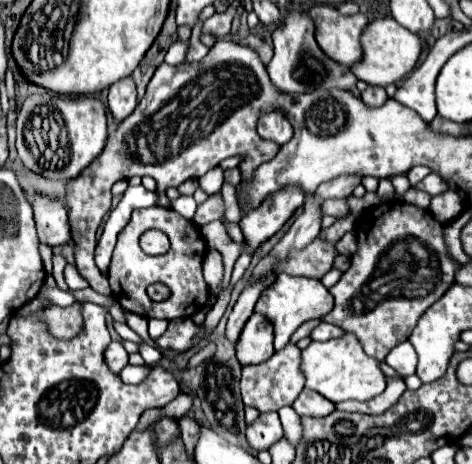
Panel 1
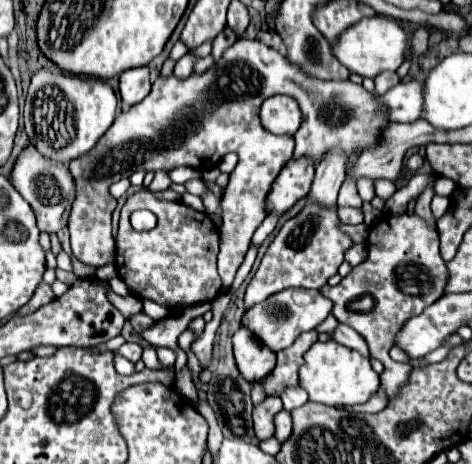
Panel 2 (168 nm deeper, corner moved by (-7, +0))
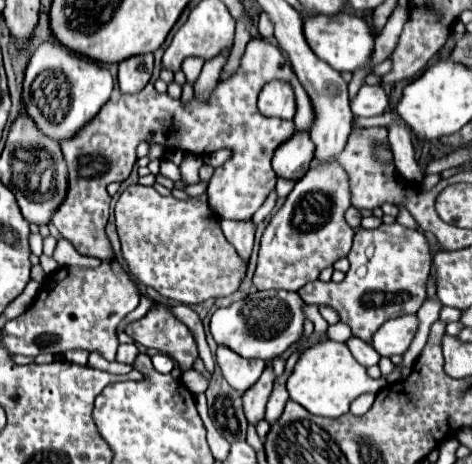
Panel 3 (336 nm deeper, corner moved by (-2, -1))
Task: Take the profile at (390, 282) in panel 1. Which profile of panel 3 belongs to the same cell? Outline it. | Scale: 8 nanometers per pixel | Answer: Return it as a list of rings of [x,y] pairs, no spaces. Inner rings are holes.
[[[392,223],[392,225],[380,225],[378,229],[360,229],[354,235],[354,245],[348,253],[348,261],[350,261],[350,271],[346,273],[346,279],[342,283],[324,283],[320,279],[310,281],[308,285],[304,285],[298,295],[302,297],[304,303],[314,303],[314,305],[330,305],[340,313],[340,321],[352,327],[352,335],[360,337],[364,341],[370,343],[374,331],[388,319],[400,317],[400,315],[410,315],[416,313],[420,309],[420,305],[426,299],[426,279],[430,275],[430,265],[432,265],[432,257],[430,257],[430,247],[428,241],[424,237],[424,233],[420,231],[412,231],[400,223]]]

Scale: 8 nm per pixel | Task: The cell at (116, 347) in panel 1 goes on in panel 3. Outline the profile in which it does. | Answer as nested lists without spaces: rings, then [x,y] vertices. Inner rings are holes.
[[[120,345],[118,353],[116,353],[116,361],[132,365],[134,359],[136,359],[136,355],[138,355],[138,347],[136,345]]]

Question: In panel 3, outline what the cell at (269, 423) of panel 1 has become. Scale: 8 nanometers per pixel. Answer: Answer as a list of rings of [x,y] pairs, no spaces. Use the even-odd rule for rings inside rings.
[[[266,365],[260,379],[244,393],[242,399],[244,399],[244,413],[246,413],[248,423],[256,425],[264,417],[264,407],[266,407],[266,401],[268,401],[268,397],[272,393],[274,379],[276,379],[274,369],[270,365]]]

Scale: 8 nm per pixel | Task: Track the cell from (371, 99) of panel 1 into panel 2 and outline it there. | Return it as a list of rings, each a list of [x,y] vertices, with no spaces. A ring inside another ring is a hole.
[[[381,72],[379,78],[375,78],[375,94],[383,96],[389,88],[393,88],[399,82],[399,76],[395,72]]]

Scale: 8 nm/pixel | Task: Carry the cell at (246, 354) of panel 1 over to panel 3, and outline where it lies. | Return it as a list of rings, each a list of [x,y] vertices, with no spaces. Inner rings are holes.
[[[218,347],[216,363],[222,369],[224,379],[234,389],[238,389],[242,393],[258,381],[258,377],[262,375],[262,371],[266,367],[264,361],[250,361],[250,359],[238,357],[238,353],[234,353],[230,349],[224,349],[224,347]]]

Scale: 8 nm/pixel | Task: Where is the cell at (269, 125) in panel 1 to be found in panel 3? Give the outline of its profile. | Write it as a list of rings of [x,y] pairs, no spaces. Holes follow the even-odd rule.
[[[268,81],[258,97],[258,109],[266,117],[292,119],[296,115],[296,99],[294,89],[288,81]]]

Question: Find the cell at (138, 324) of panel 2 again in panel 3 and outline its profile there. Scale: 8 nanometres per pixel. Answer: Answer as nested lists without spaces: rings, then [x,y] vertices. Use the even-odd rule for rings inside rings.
[[[166,303],[154,305],[142,319],[128,323],[124,333],[148,349],[160,349],[170,355],[178,365],[182,365],[182,371],[190,369],[198,357],[192,333],[172,315],[170,305]]]

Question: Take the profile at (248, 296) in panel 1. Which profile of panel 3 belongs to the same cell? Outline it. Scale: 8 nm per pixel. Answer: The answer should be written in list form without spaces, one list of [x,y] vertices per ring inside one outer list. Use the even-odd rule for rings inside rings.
[[[326,161],[310,167],[302,181],[298,181],[296,187],[290,191],[278,213],[272,215],[262,235],[254,285],[260,291],[298,291],[308,281],[314,281],[322,269],[346,257],[354,237],[354,229],[344,219],[348,207],[350,181],[344,167],[338,161]]]

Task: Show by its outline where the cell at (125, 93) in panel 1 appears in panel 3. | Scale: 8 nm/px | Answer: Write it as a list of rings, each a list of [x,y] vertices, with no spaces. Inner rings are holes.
[[[142,53],[128,57],[120,63],[118,69],[118,83],[122,93],[138,93],[148,85],[150,75],[154,69],[154,55],[152,53]]]

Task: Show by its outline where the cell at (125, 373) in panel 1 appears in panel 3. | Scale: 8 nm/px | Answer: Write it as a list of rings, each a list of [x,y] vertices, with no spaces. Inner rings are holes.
[[[102,259],[98,267],[62,267],[54,273],[50,273],[36,299],[32,305],[16,319],[8,321],[2,329],[2,343],[12,355],[30,355],[36,357],[40,353],[52,353],[52,355],[62,355],[72,349],[84,349],[84,351],[98,351],[106,361],[116,359],[116,349],[118,349],[118,323],[138,307],[140,301],[140,289],[132,275],[128,271],[112,271],[112,261],[114,259]]]

